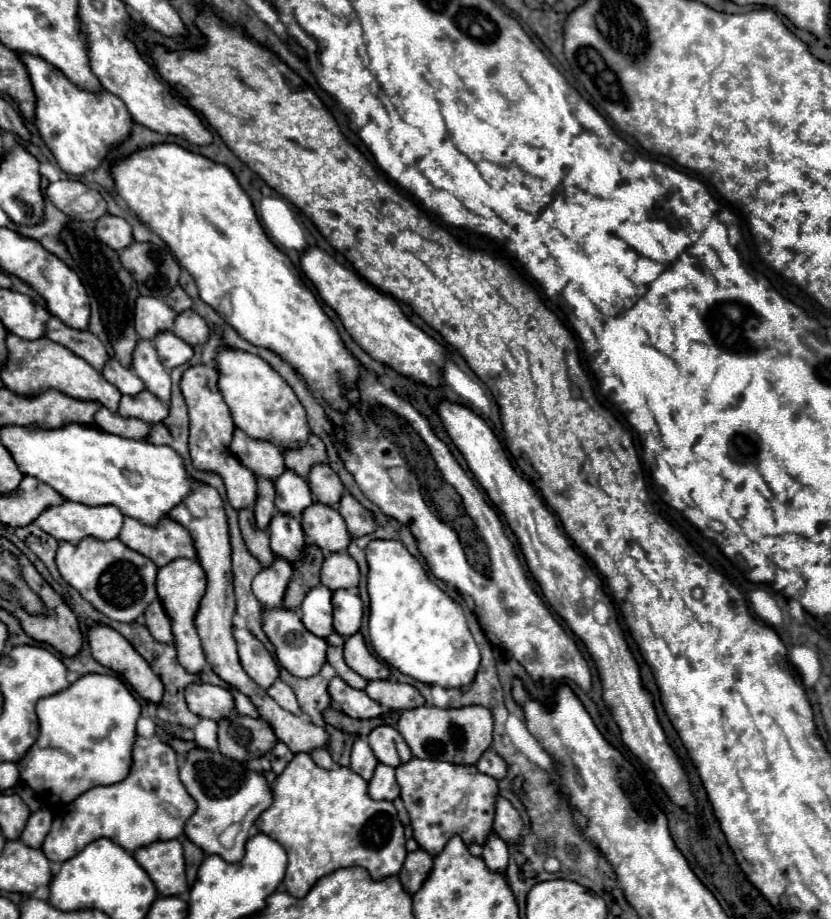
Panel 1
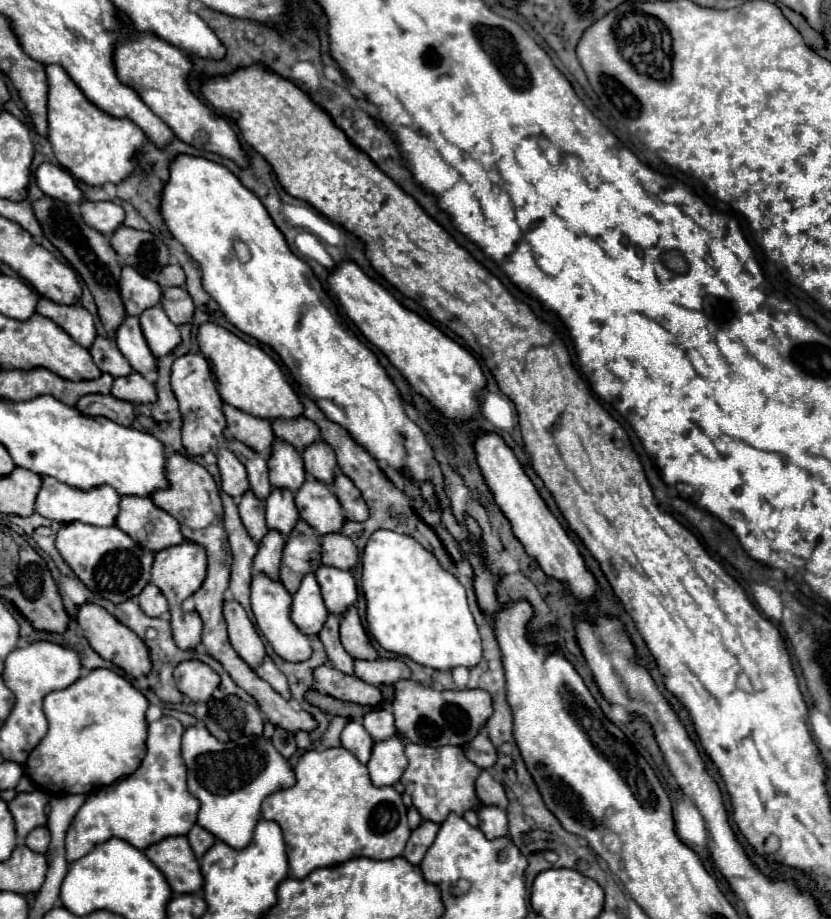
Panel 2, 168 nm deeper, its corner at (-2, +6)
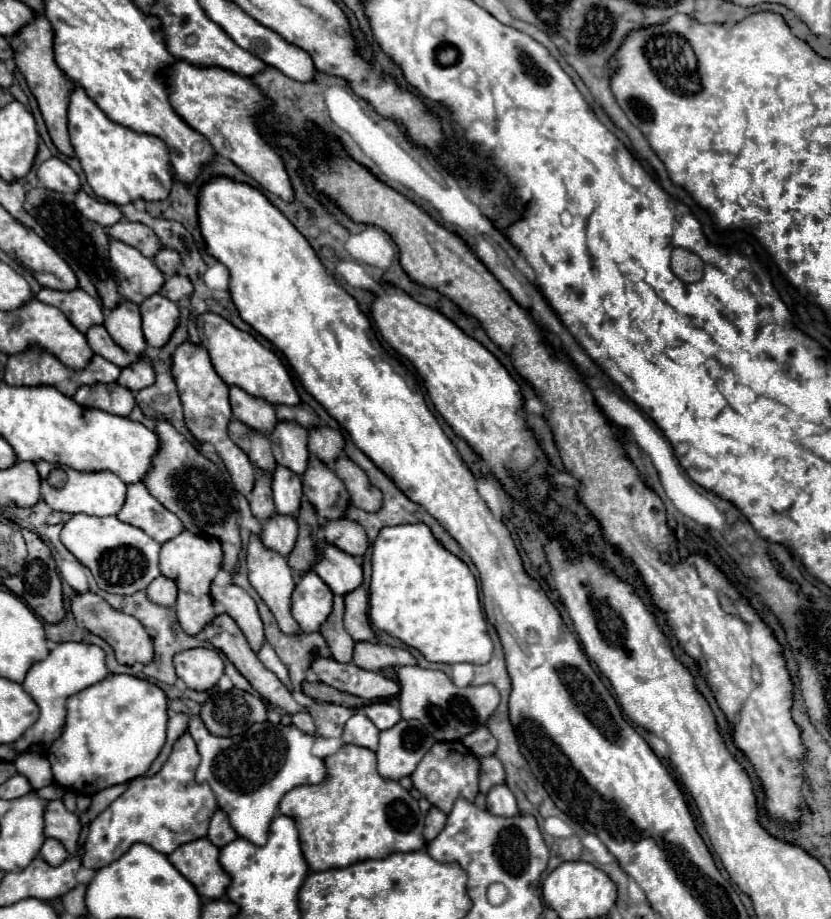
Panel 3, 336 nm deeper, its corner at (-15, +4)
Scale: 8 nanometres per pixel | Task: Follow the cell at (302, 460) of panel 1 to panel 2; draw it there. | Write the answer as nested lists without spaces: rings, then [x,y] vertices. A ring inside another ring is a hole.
[[[298,417],[298,419],[276,419],[272,421],[272,429],[278,441],[286,441],[290,445],[294,445],[298,451],[306,449],[306,445],[312,445],[314,441],[320,439],[320,429],[316,423],[308,421],[306,417]]]

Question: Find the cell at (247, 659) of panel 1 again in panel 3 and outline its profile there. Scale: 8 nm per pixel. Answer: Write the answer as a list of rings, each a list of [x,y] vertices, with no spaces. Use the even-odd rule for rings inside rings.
[[[213,583],[211,585],[211,597],[213,597],[213,601],[217,601],[223,607],[223,611],[227,615],[231,615],[235,619],[235,623],[245,633],[251,649],[253,651],[259,651],[261,645],[265,643],[263,621],[259,619],[257,605],[247,595],[247,591],[243,591],[239,585],[219,587],[219,585]]]

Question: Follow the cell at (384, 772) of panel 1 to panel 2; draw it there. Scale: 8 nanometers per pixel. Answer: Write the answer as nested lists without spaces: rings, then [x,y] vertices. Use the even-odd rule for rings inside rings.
[[[396,735],[392,739],[374,743],[372,757],[368,761],[368,771],[370,771],[370,779],[376,787],[394,785],[400,781],[400,777],[408,765],[408,759],[404,755],[404,745],[406,745],[404,735]]]

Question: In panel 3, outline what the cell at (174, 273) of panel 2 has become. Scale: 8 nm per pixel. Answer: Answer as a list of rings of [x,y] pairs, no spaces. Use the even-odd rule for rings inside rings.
[[[163,247],[159,251],[159,255],[155,255],[155,259],[153,259],[153,263],[159,267],[159,271],[163,271],[165,277],[171,277],[177,273],[179,261],[181,261],[179,253],[175,249],[169,249],[169,247]]]

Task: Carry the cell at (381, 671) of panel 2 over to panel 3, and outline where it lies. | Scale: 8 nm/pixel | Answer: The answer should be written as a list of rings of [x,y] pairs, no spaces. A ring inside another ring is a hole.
[[[355,643],[353,663],[369,671],[379,671],[383,667],[417,665],[415,657],[407,649],[389,647],[383,643]]]

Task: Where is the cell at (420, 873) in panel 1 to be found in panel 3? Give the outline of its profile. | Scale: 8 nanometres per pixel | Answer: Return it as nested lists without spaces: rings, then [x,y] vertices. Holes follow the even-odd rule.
[[[431,807],[429,813],[425,815],[425,829],[423,829],[423,835],[427,841],[435,839],[439,835],[439,831],[445,827],[445,821],[447,821],[447,815],[443,811],[439,811],[437,807]]]

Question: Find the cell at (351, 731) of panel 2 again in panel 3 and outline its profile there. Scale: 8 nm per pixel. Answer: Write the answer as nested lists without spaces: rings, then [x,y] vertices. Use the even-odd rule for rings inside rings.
[[[355,713],[343,729],[341,735],[343,743],[351,743],[351,745],[361,745],[367,747],[371,751],[377,751],[377,741],[379,741],[379,729],[371,723],[371,719],[367,719],[367,715],[363,713]]]

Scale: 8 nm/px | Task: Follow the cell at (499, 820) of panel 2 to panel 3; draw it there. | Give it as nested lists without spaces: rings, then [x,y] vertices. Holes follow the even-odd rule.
[[[495,785],[487,793],[487,809],[493,815],[503,815],[503,817],[513,817],[519,813],[515,795],[509,791],[507,785]]]

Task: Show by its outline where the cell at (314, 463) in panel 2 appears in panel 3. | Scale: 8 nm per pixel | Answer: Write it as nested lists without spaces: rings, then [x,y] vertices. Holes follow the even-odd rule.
[[[313,427],[309,429],[309,451],[315,453],[317,459],[331,465],[343,451],[345,441],[341,431],[331,427]]]

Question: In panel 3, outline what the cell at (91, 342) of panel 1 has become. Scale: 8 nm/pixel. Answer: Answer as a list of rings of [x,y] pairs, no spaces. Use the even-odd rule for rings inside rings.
[[[43,287],[35,297],[43,303],[49,303],[65,313],[65,317],[81,331],[87,333],[91,325],[103,323],[103,309],[97,299],[93,299],[89,293],[83,289],[73,289],[73,291],[55,291]]]

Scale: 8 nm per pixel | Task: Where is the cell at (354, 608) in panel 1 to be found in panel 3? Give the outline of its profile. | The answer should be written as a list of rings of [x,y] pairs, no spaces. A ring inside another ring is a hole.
[[[319,541],[319,551],[323,551],[323,555],[319,563],[315,563],[313,571],[335,595],[345,595],[363,583],[361,561],[357,557],[339,551],[339,547],[331,547],[327,541]]]

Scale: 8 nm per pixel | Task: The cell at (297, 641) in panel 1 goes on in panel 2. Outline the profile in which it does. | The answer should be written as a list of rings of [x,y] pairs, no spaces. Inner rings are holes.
[[[256,573],[252,577],[252,611],[256,617],[258,629],[284,661],[306,661],[306,657],[310,657],[312,653],[312,643],[308,635],[304,635],[294,625],[294,621],[290,621],[290,601],[292,601],[292,595],[284,589],[280,581],[272,581],[264,573]]]

